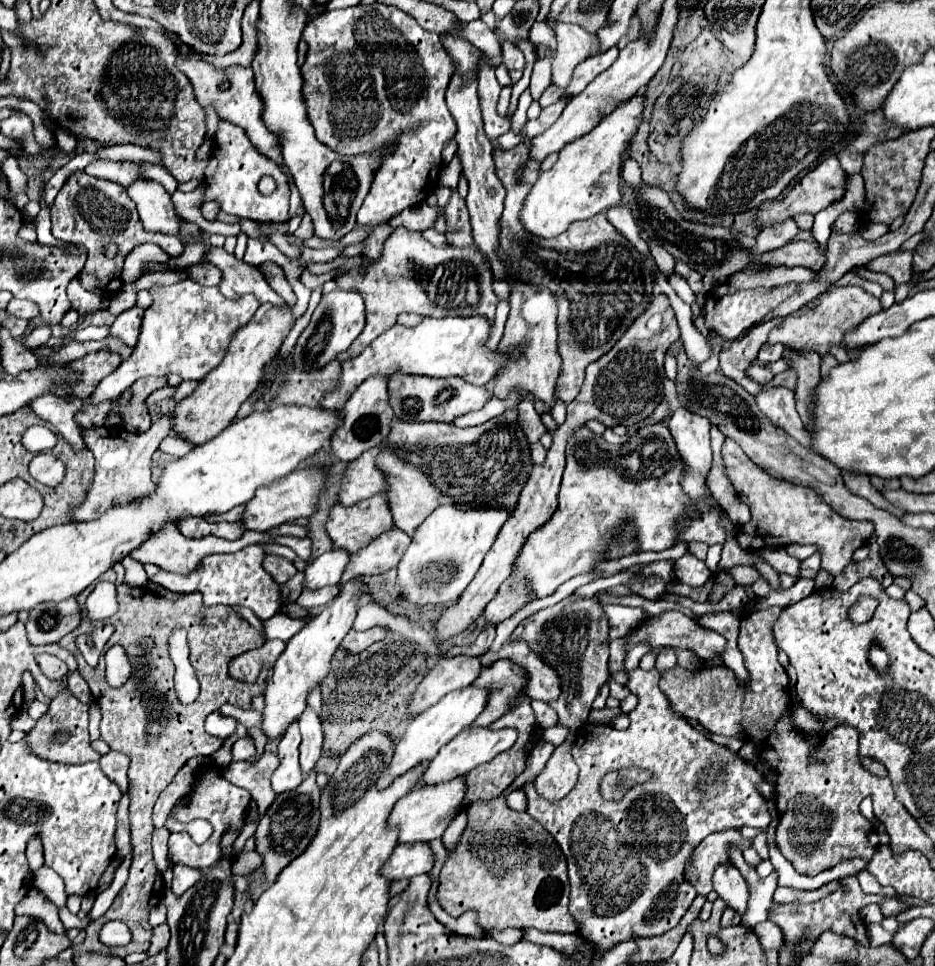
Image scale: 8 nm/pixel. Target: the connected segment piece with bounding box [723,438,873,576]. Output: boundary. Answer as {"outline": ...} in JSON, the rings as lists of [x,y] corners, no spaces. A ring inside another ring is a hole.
{"outline":[[[726,438],[723,444],[723,460],[727,466],[727,476],[731,478],[735,490],[741,492],[741,502],[745,502],[753,512],[751,522],[737,528],[741,548],[759,550],[763,546],[813,544],[819,548],[821,568],[837,576],[851,562],[853,552],[869,542],[873,534],[871,522],[847,520],[825,504],[815,490],[771,478],[767,472],[759,470],[759,466],[755,466],[731,438]]]}

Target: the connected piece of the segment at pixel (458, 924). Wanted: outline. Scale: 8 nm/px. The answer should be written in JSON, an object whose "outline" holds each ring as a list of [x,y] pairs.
{"outline":[[[431,878],[431,890],[429,890],[429,910],[431,910],[431,914],[433,914],[443,926],[447,926],[453,934],[469,936],[469,938],[485,936],[485,932],[479,930],[479,926],[477,926],[477,922],[475,922],[475,912],[467,912],[467,914],[463,914],[461,918],[451,918],[451,916],[447,916],[445,910],[441,910],[439,902],[437,902],[437,898],[435,898],[437,886],[439,886],[439,882]]]}

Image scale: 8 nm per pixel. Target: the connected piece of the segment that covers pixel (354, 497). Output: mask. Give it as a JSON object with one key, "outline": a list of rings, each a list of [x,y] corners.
{"outline":[[[371,448],[363,452],[359,458],[349,462],[345,476],[341,480],[339,490],[339,504],[353,506],[359,500],[371,498],[385,490],[383,474],[379,474],[379,468],[375,466],[375,454],[379,448]]]}

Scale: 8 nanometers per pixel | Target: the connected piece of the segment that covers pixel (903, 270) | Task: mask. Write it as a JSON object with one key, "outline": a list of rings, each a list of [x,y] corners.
{"outline":[[[913,251],[891,252],[873,259],[864,268],[871,272],[880,272],[889,275],[896,285],[907,283],[913,275]]]}

